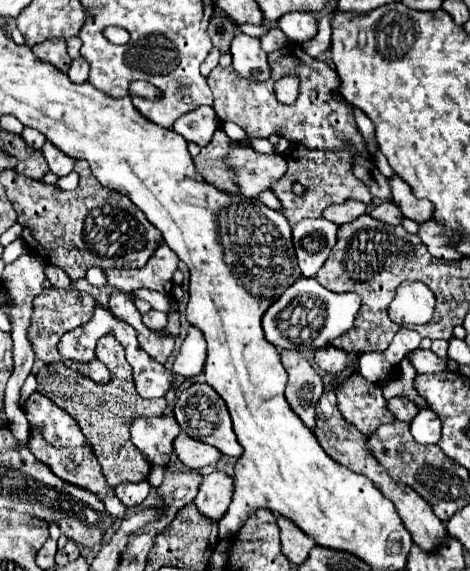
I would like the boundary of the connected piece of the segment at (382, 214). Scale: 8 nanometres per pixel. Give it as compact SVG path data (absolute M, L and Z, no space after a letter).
M384 201L382 205L374 207L370 211L370 217L378 219L378 221L384 221L384 223L390 223L390 225L400 225L402 219L404 219L400 207L394 201Z

